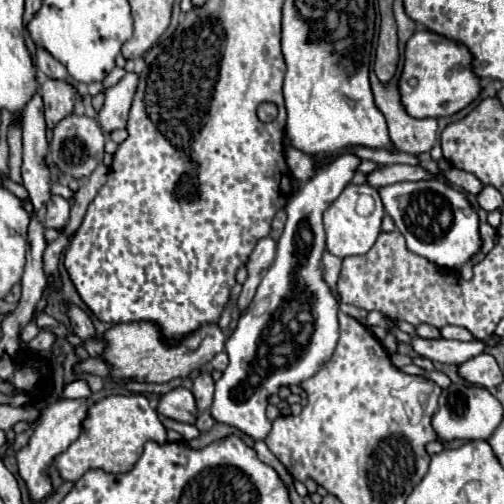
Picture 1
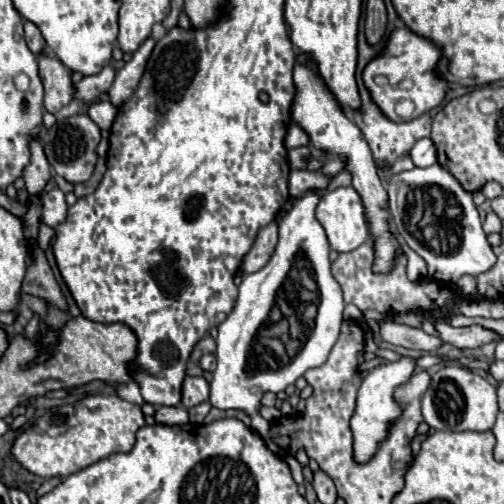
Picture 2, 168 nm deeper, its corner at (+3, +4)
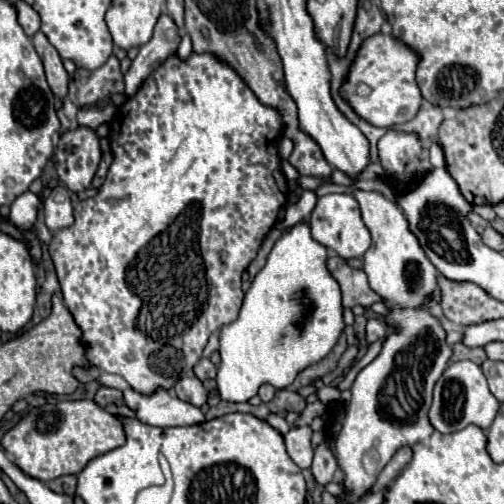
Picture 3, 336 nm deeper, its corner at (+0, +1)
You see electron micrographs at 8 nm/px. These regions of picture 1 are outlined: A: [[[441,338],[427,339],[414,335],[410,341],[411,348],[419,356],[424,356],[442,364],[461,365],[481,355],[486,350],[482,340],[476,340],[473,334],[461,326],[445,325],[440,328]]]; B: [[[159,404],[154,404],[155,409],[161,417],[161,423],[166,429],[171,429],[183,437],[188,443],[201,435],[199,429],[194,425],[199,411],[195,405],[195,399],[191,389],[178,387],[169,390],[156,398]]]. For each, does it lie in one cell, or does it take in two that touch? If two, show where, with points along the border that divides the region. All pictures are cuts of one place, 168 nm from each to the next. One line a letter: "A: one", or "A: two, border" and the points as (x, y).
A: two, border (442, 337), (462, 341), (475, 340)
B: two, border (161, 418), (163, 416), (170, 417), (181, 422), (186, 421), (193, 424)

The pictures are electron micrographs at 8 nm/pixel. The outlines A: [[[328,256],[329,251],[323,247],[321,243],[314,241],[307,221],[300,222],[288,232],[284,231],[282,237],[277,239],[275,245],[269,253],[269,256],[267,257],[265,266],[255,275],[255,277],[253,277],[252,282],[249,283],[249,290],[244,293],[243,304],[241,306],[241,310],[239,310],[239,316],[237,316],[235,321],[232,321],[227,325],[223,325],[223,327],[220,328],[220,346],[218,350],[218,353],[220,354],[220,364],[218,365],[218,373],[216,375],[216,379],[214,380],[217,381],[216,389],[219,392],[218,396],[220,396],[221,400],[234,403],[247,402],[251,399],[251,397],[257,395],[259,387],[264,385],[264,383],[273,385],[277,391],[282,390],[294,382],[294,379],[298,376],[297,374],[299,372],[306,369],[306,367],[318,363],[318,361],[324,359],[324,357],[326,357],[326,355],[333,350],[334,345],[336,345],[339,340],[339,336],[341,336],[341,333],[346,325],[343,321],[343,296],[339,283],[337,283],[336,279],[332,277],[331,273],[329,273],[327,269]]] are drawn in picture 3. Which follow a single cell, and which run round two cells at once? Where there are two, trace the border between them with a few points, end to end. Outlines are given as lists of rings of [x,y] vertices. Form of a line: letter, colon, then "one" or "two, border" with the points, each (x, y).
A: one

